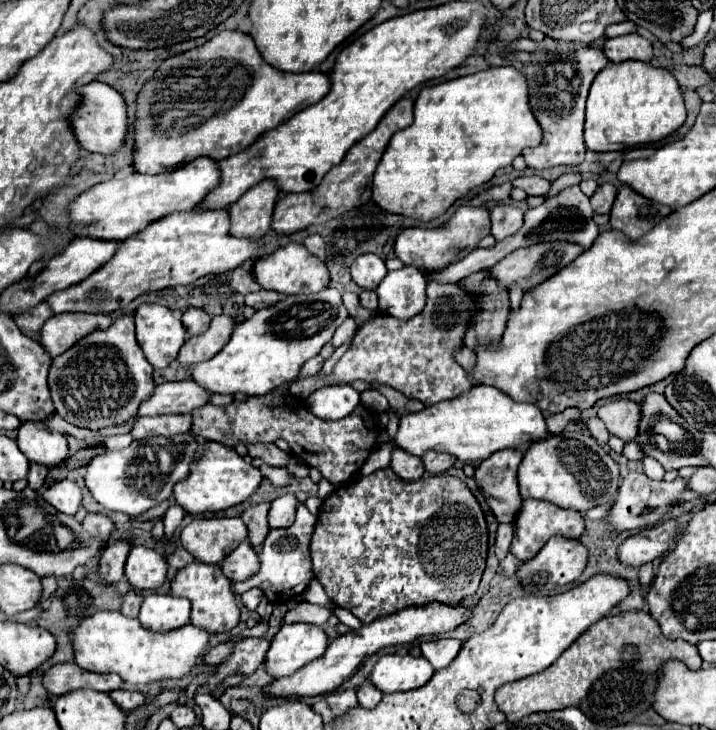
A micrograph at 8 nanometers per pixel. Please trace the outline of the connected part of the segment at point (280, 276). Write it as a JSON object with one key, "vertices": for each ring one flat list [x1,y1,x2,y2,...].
{"vertices":[[288,242,286,246,280,246,276,252,256,260,252,274,264,290,274,290,280,294,312,294,324,290,330,282,324,262,312,256,302,244,296,242]]}

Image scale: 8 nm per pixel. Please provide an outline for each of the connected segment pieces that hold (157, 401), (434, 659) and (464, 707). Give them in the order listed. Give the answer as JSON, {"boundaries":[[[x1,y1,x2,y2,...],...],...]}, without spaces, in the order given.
{"boundaries":[[[194,380,164,382,156,388,150,400,140,404,138,416,156,416,156,414,184,414,192,412,210,402,210,392,200,388]],[[432,638,422,642,422,656,428,658,428,662,440,670,444,666,448,666,460,652,462,648,462,640,454,640,454,638]],[[464,690,460,696,458,696,458,708,462,712,472,712,476,706,480,704,480,696,472,690]]]}

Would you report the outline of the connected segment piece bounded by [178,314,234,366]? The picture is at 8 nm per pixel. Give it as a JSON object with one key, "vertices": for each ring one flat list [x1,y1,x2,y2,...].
{"vertices":[[224,314,214,316,210,322,210,328,204,334,192,336,184,342,184,346,180,348,180,354,178,354,178,362,182,366,192,366,196,362,210,360,230,340,232,330,234,330,234,322,230,316,224,316]]}

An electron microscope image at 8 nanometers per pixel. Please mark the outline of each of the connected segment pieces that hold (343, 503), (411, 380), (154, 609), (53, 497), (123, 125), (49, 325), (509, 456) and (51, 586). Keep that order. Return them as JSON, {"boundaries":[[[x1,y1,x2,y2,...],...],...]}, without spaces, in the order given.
{"boundaries":[[[390,468,376,470,370,476,360,476,336,488,320,506,310,544,314,576,324,586,328,598,336,606,350,610,364,624,408,606,428,602,460,604,460,600,478,590,486,552,486,520,480,504,464,482,454,476,430,476,404,482,390,472]],[[428,284,428,302,412,320,396,320,380,314,358,328,352,346,334,366,338,384,352,380,380,382,400,390,406,398,432,406,472,388,468,374,454,360,454,350,462,344,466,326,476,316,474,298,458,284]],[[150,594,140,608,140,624,152,632,170,632,188,624,190,602,170,594]],[[68,478,52,484,42,496,58,512,64,512,64,514,70,514,70,516,76,514,78,506,82,504,82,490,76,486,74,480,68,480]],[[96,80,80,88,80,108,76,108,76,116,72,116,72,132,76,132,76,140,80,140,82,150,98,154,114,154,124,144,126,130,128,130,126,106,122,96,114,88]],[[80,312,56,314,42,326,40,342,48,350,48,354,56,358,72,344,76,344,76,340,96,330,104,330,110,324,112,324,110,314,80,314]],[[510,448,504,452,494,452,476,468,476,484,488,494,486,502,498,524,514,522,522,506,516,480,520,460,522,452]],[[52,575,42,578,43,592,40,602,36,605,36,607,41,608,41,602,46,600,49,596,51,596,56,591,57,588,56,580,57,577]]]}

